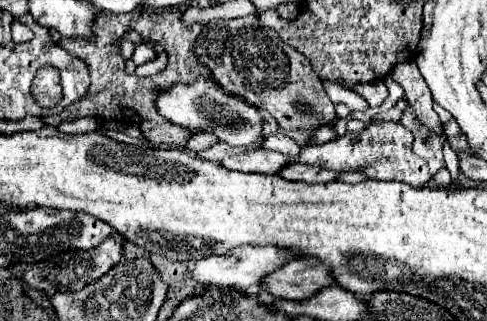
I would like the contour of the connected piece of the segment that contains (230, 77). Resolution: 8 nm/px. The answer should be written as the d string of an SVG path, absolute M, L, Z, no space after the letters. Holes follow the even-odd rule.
M259 16L211 20L203 26L203 34L199 36L195 46L195 54L227 92L239 94L249 104L273 114L283 130L319 128L323 124L335 122L335 106L327 98L319 76L311 68L311 62L307 62L303 54L295 52L295 48L287 46L279 38L279 34L275 34L275 30L263 26L259 22ZM297 100L307 102L313 114L299 114L293 106Z

